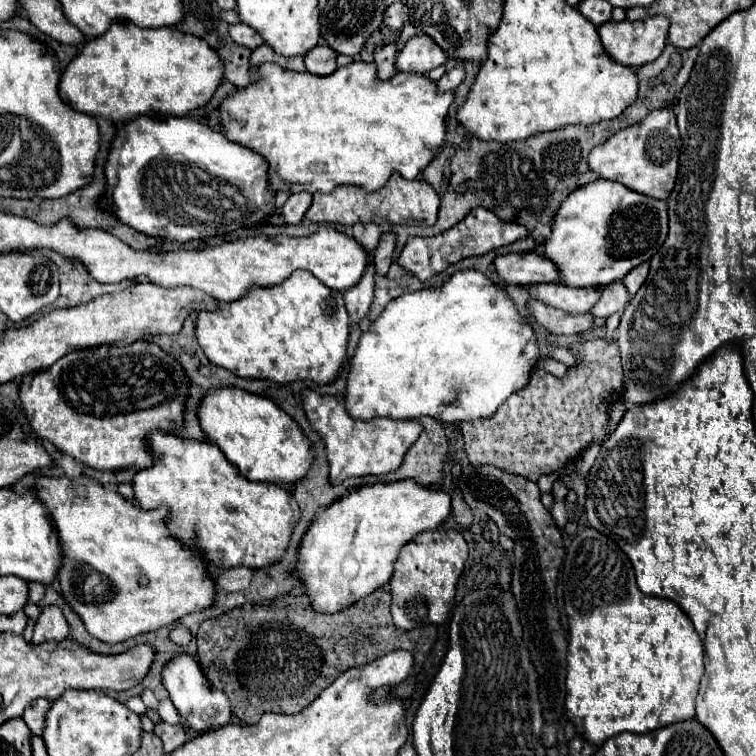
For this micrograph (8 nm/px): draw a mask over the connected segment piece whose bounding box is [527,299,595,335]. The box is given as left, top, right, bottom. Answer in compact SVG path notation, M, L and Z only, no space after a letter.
M529 299L527 311L539 327L543 327L547 333L553 333L553 335L579 335L579 333L585 333L593 325L593 319L595 319L589 313L583 313L583 315L563 313L559 309L543 305L537 299Z

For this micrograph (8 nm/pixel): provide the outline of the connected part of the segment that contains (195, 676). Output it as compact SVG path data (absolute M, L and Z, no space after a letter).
M175 655L175 659L169 659L161 671L161 677L163 677L163 687L167 689L169 699L173 701L177 713L191 729L203 733L207 729L215 729L229 723L231 719L229 699L221 691L209 687L197 661L191 655Z

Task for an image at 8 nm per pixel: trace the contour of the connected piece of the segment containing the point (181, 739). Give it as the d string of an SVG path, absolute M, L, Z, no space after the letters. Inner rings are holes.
M159 721L155 725L155 735L163 741L165 753L173 753L177 747L185 743L185 731L181 725L169 725L165 721Z

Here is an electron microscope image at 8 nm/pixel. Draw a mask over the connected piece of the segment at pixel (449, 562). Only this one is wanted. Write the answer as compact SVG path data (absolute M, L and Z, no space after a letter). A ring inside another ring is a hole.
M451 529L451 539L447 531L441 533L419 533L413 541L405 543L397 561L395 571L389 581L391 587L391 615L399 629L415 629L423 625L439 625L447 619L453 609L455 583L467 563L467 541L461 531Z

